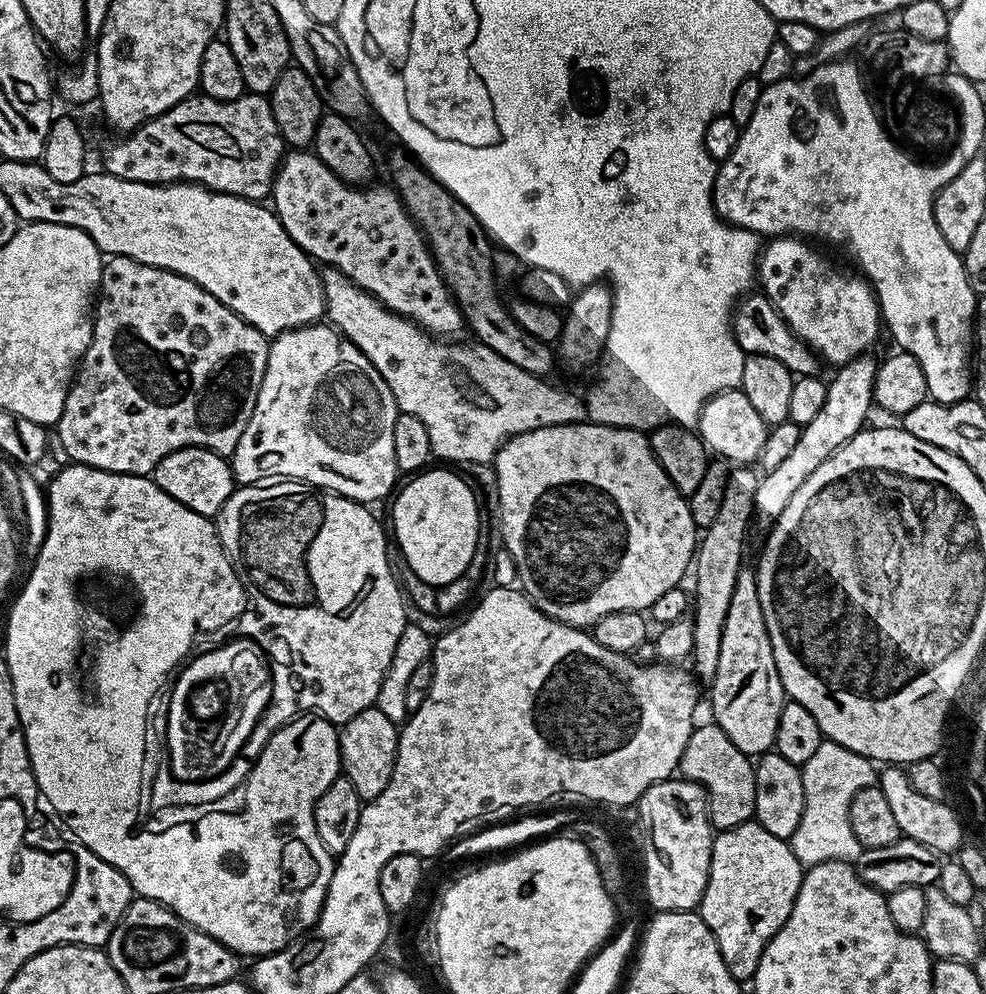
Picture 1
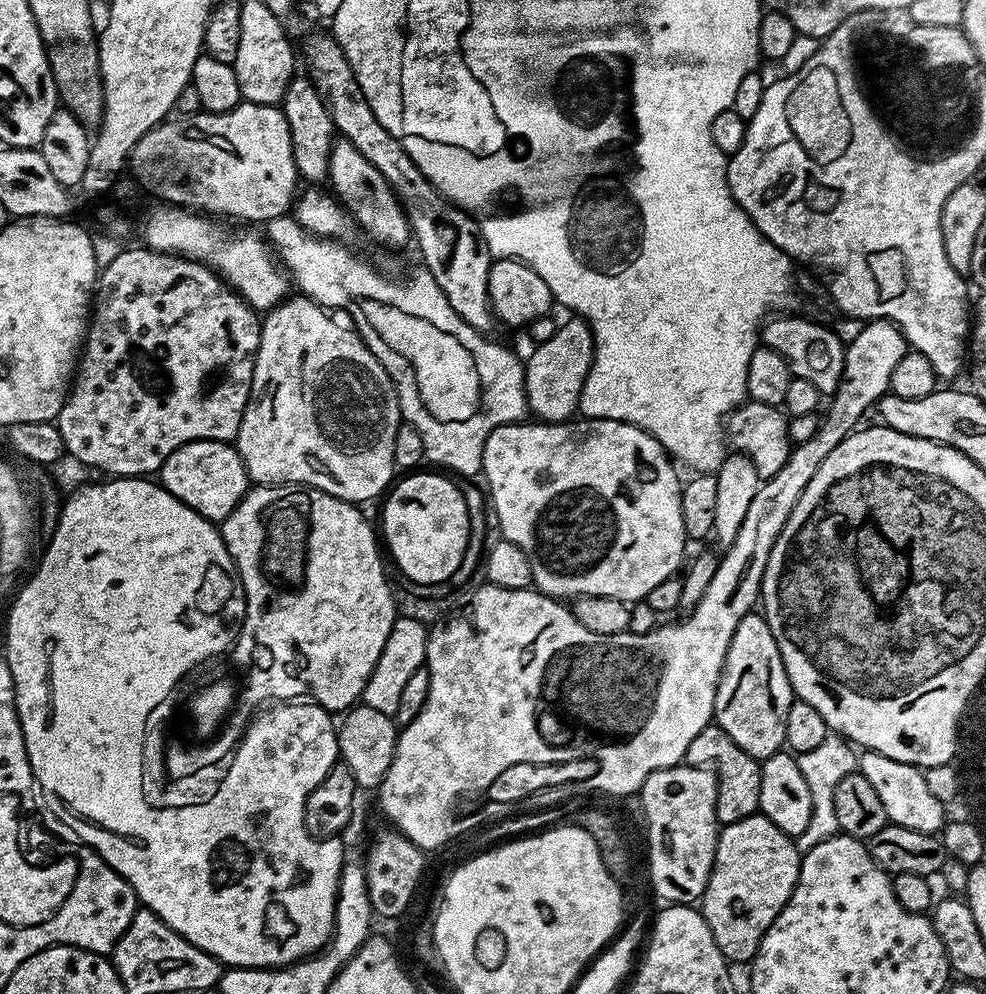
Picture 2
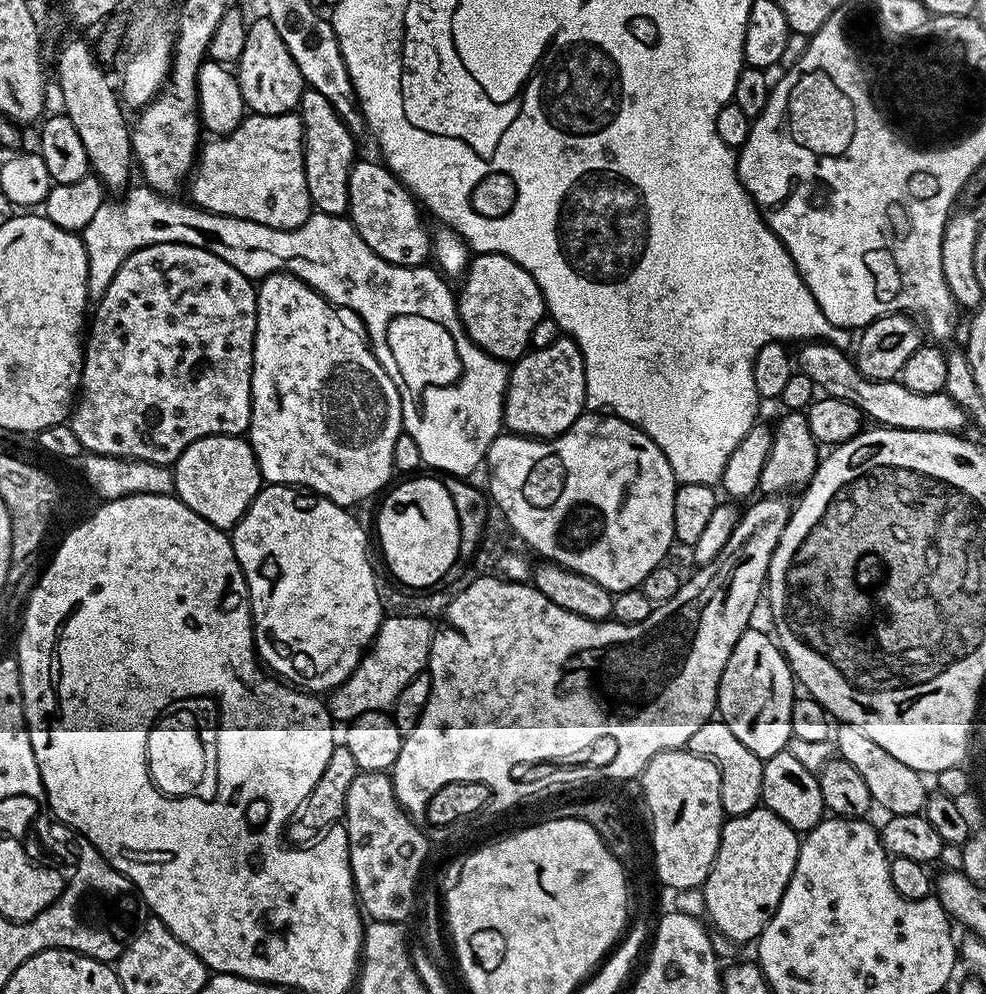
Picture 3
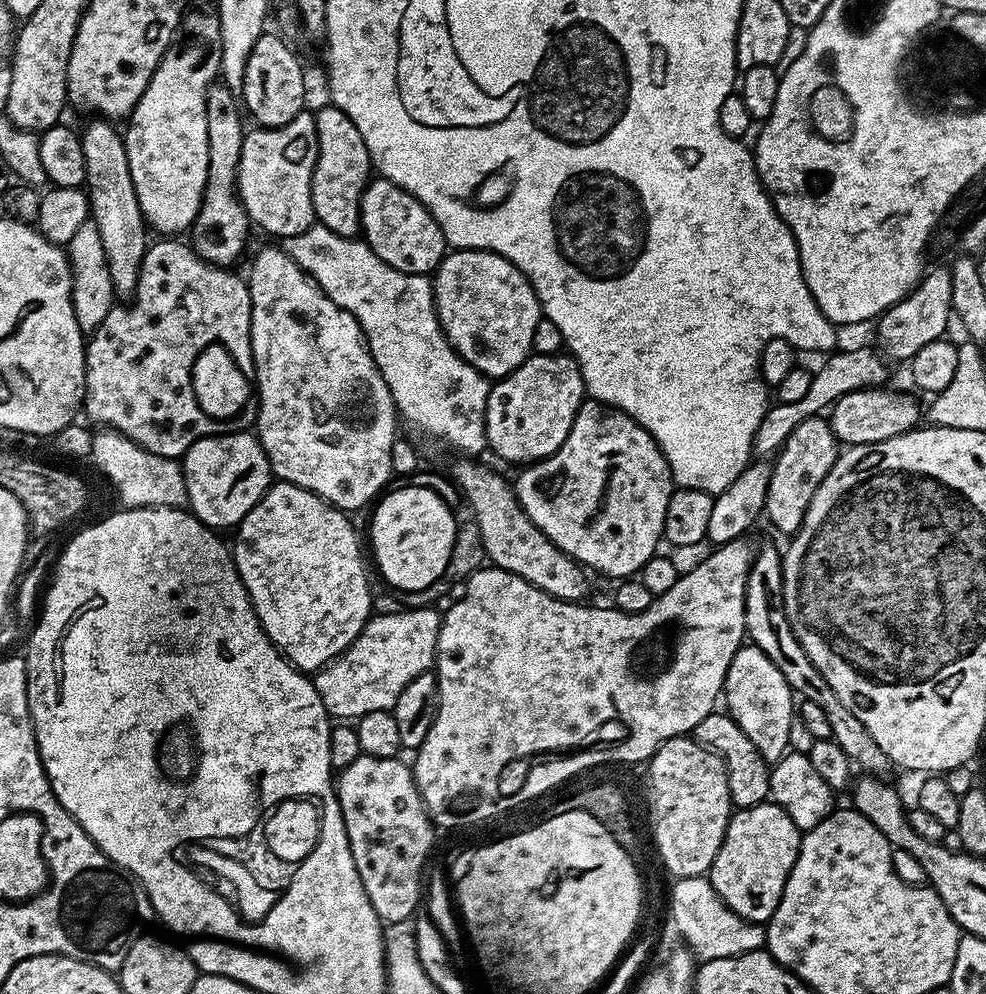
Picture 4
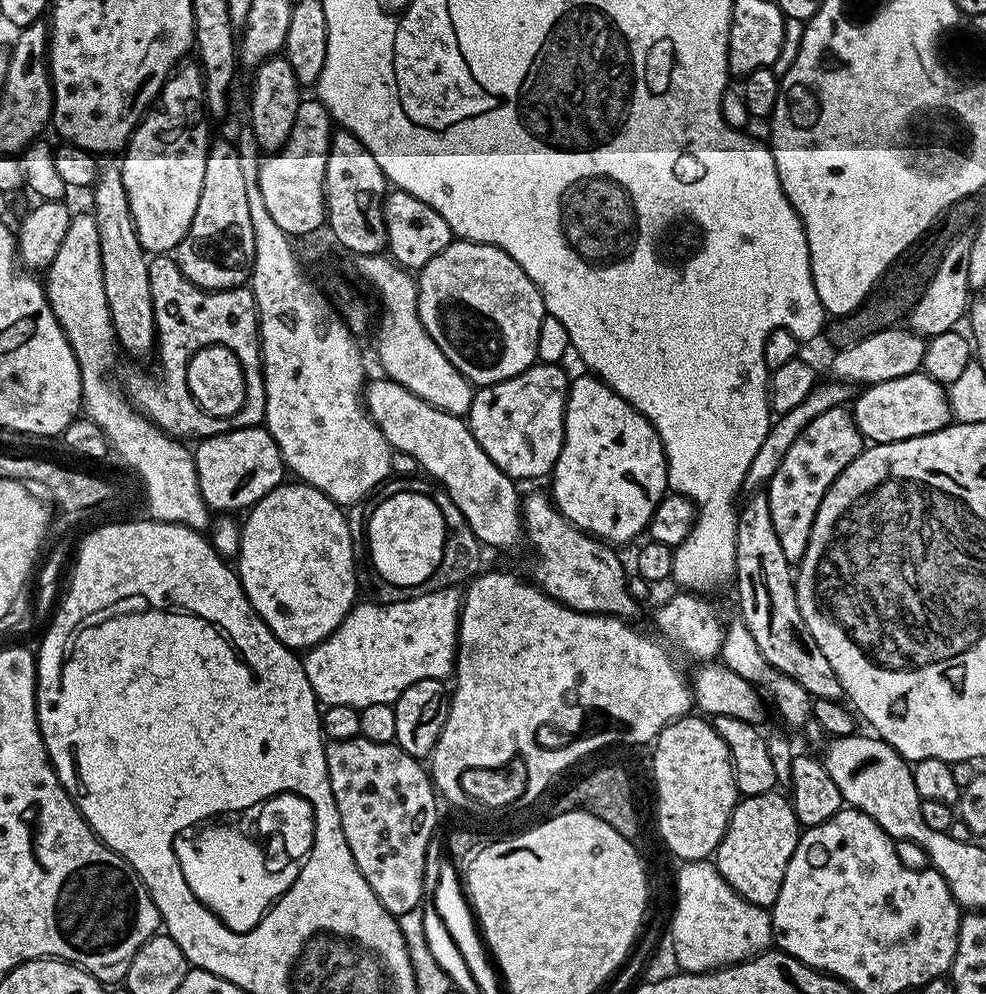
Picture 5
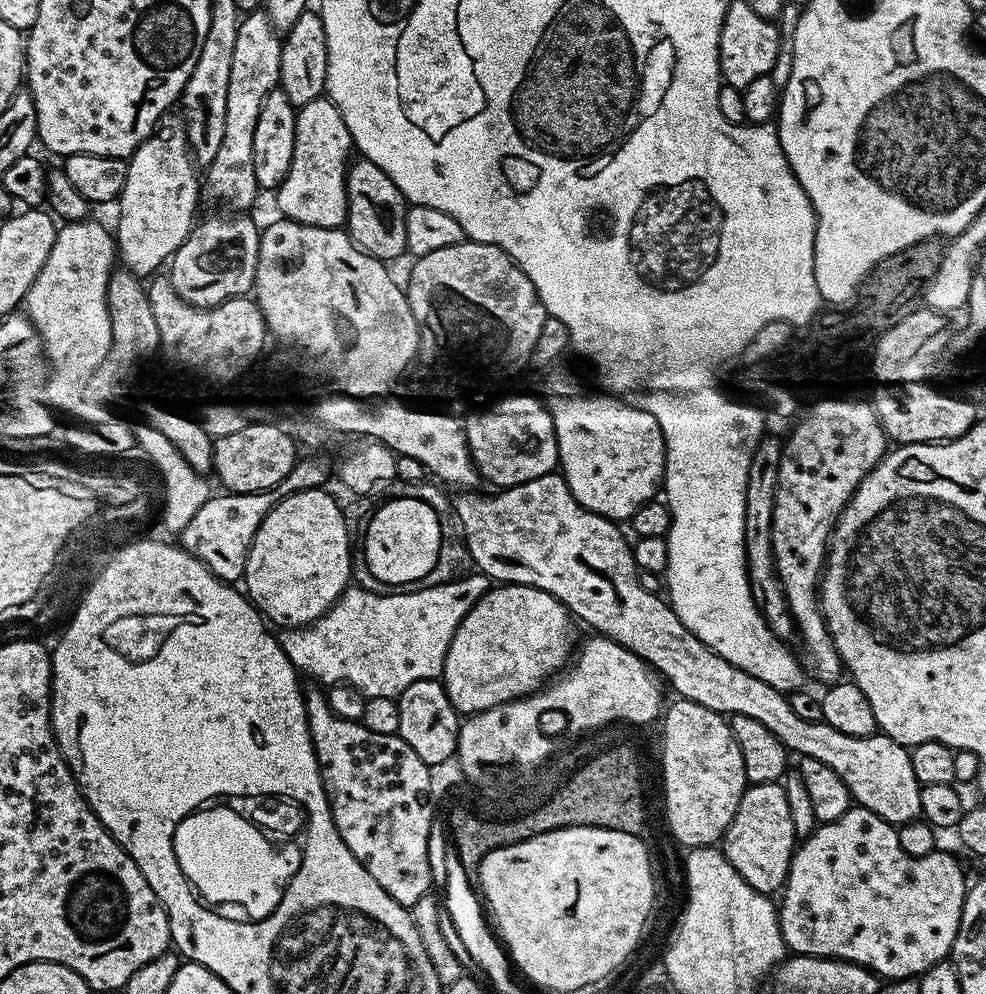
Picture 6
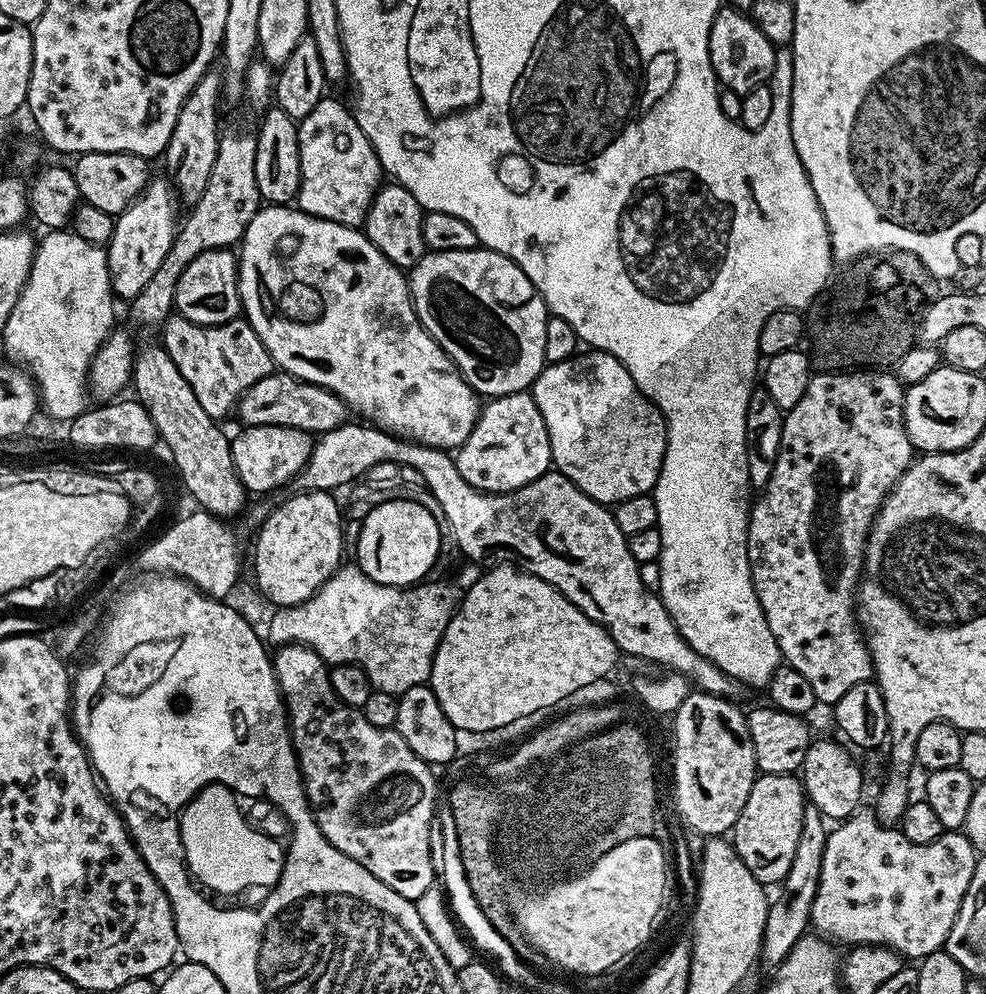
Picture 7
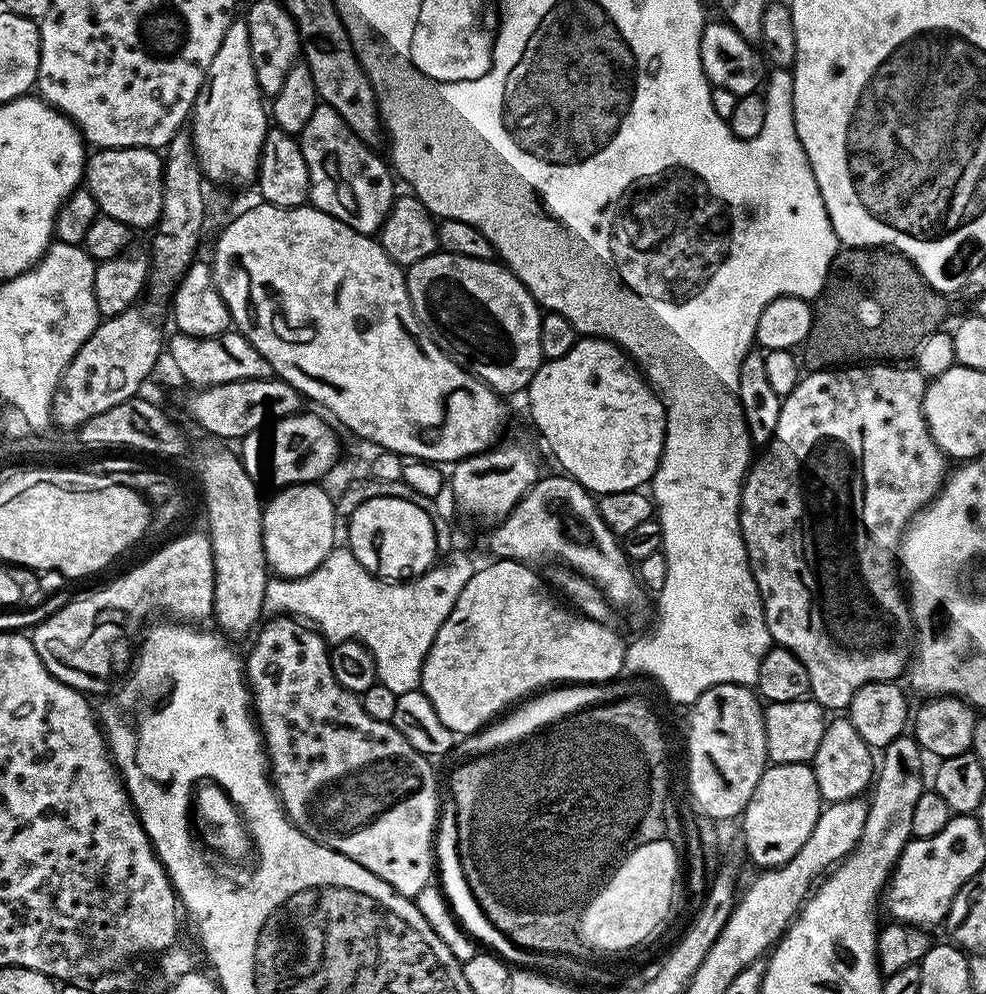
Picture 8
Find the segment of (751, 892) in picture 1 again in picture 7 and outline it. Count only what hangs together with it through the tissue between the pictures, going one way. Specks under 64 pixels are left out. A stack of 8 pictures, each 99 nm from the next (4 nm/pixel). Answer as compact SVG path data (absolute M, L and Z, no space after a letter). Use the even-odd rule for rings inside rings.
M757 775L754 786L746 798L746 806L742 806L736 824L732 827L730 839L742 862L746 862L746 870L750 870L750 874L754 874L754 878L758 878L760 884L779 885L786 878L790 870L790 862L794 862L794 850L798 850L798 834L802 834L802 814L805 803L803 783L795 775Z

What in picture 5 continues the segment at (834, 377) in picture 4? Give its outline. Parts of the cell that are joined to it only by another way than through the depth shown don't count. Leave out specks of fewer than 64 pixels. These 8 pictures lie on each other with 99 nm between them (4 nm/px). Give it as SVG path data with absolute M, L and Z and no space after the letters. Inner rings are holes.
M904 326L883 328L881 332L872 332L854 343L841 347L832 360L831 374L837 381L844 381L853 386L890 382L891 379L914 375L921 371L924 363L924 346L926 340L919 332Z

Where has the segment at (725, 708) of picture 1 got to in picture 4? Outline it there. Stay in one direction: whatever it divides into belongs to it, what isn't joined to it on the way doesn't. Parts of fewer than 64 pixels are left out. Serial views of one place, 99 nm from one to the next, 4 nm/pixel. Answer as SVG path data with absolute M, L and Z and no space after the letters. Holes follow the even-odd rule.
M742 646L734 654L728 672L724 675L722 700L729 716L733 716L746 730L746 738L758 746L758 754L769 762L775 762L789 751L790 722L794 719L794 693L792 688L782 678L782 670L762 654L755 646Z

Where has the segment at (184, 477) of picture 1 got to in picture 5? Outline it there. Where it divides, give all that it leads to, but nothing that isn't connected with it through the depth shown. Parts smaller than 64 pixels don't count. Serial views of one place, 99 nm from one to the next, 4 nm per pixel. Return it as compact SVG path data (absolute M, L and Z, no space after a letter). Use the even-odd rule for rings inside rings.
M267 427L233 428L230 432L217 432L215 436L203 437L197 444L200 445L194 448L194 455L198 486L202 498L213 513L236 514L239 508L247 510L253 504L257 504L266 494L270 494L270 490L274 490L278 485L285 483L284 459Z

